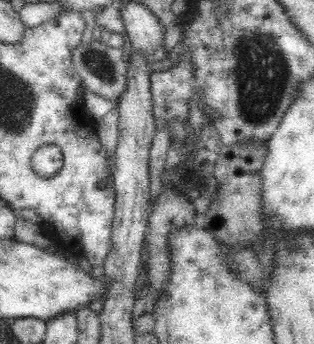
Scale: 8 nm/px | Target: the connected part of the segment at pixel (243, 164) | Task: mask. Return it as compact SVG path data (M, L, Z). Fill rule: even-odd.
M238 143L219 148L219 158L212 172L218 184L217 194L209 210L201 218L201 223L221 245L254 245L258 243L262 224L261 206L261 169L266 161L268 150L266 143Z

